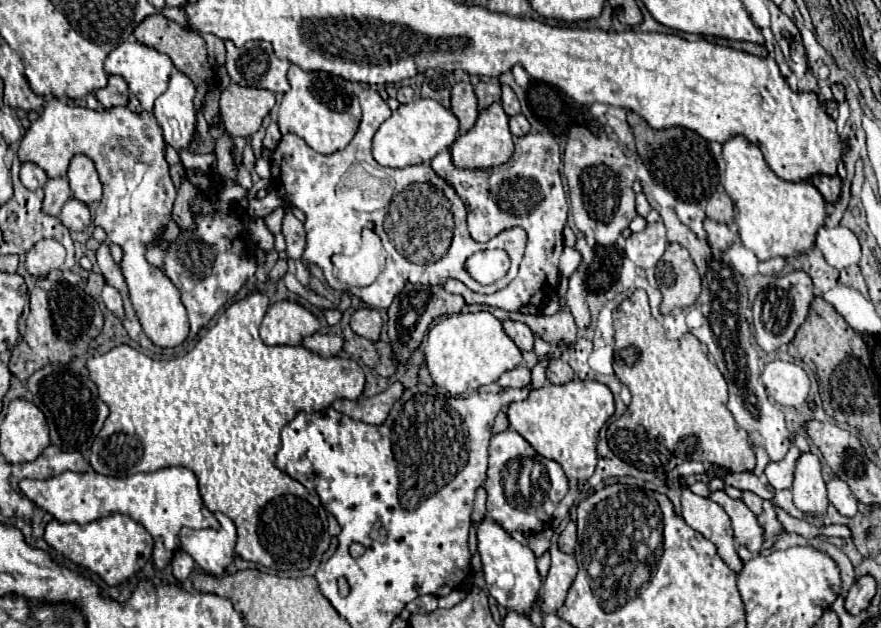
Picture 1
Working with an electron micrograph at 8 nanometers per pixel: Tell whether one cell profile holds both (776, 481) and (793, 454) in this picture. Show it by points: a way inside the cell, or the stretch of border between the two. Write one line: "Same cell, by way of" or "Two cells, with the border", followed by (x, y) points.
Same cell, by way of (785, 469)

